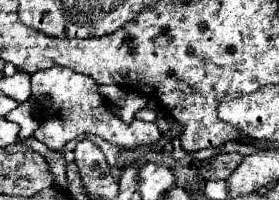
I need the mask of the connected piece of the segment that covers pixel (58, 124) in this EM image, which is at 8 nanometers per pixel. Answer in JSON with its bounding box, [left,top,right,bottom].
[31,67,161,159]

